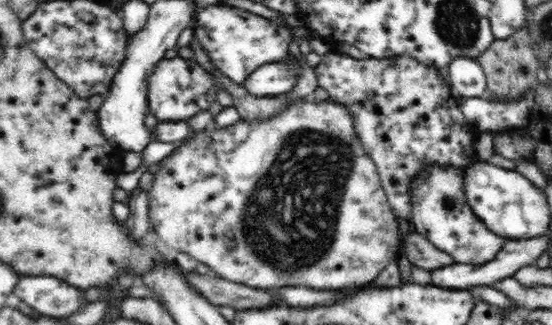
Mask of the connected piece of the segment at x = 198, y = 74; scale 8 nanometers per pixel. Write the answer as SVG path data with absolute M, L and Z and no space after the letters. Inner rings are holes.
M181 56L163 58L148 81L148 109L161 121L187 121L199 111L208 110L217 100L217 86L211 74L194 59L185 60Z

